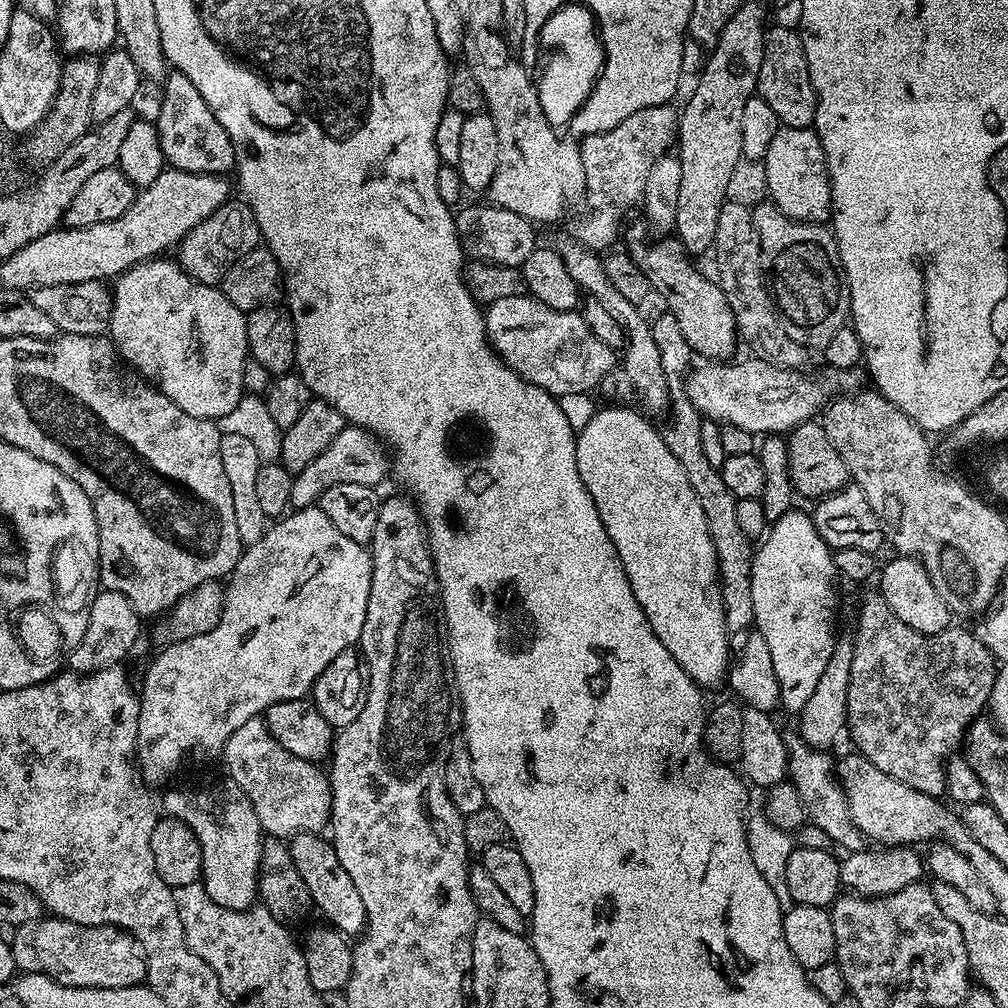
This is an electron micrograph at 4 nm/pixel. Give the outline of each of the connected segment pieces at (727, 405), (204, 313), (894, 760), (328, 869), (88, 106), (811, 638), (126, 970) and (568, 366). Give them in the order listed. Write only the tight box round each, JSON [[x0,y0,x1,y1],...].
[[686,358,861,434],[108,258,250,422],[847,590,998,797],[290,832,368,937],[23,55,100,166],[750,510,838,714],[10,918,148,988],[484,294,618,398]]

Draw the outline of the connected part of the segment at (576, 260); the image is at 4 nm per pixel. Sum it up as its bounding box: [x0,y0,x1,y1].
[554,234,669,414]

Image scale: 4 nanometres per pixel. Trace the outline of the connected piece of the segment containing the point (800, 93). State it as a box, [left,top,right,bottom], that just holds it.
[758,26,816,128]

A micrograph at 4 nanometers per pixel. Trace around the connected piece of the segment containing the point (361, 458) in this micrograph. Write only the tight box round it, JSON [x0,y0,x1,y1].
[291,426,390,510]

